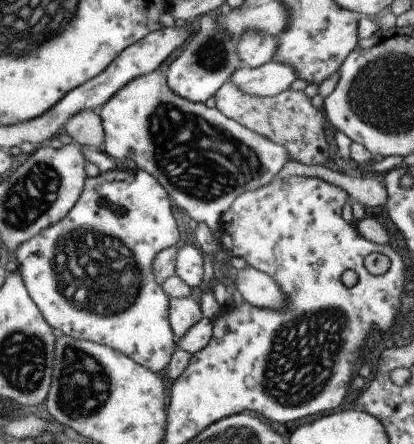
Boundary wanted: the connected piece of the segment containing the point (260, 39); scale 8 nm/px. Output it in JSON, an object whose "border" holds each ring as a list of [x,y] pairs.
{"border":[[[244,31],[237,42],[238,53],[242,64],[248,68],[257,68],[267,64],[274,57],[278,48],[278,39],[273,35],[262,35],[260,31]]]}

